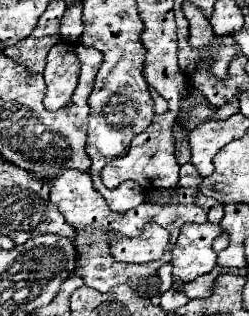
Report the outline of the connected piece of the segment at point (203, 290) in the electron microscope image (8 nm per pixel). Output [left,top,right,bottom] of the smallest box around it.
[172,266,228,298]

